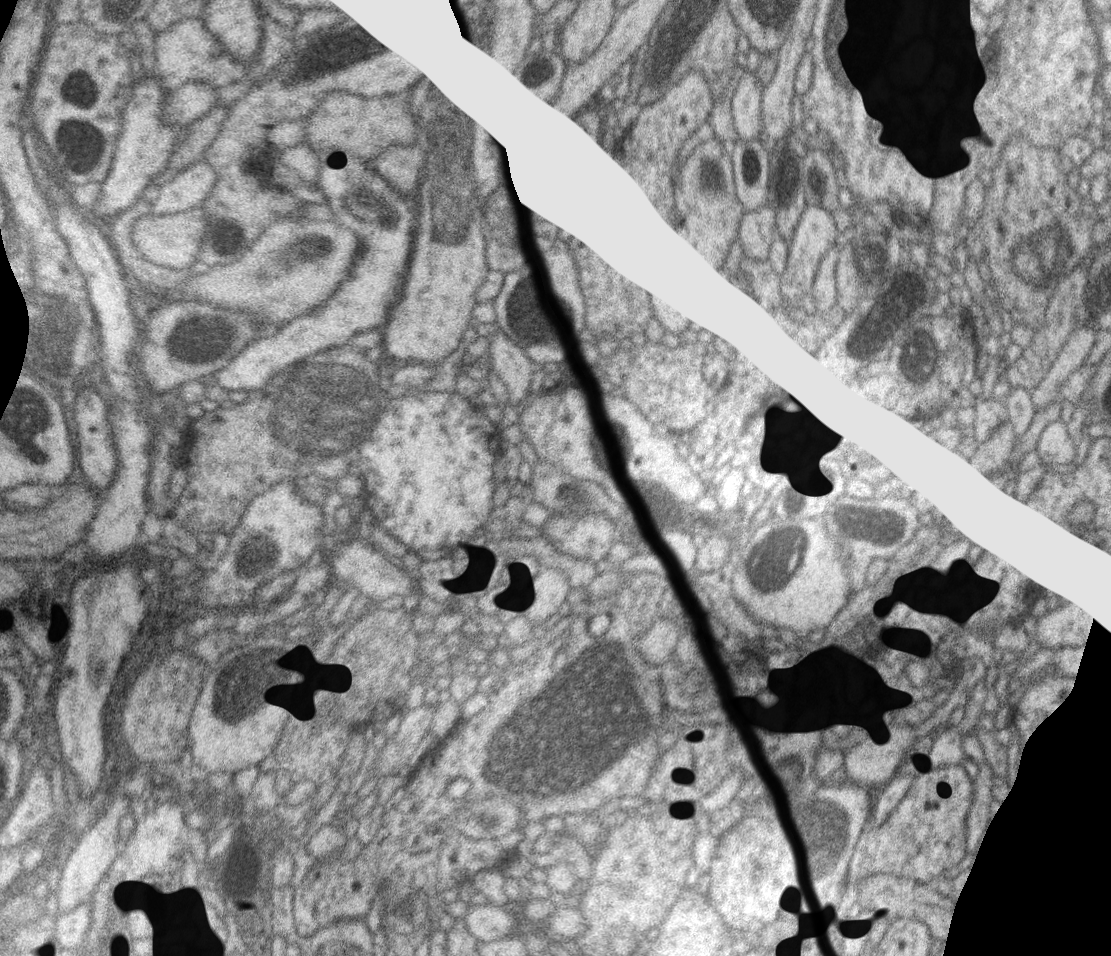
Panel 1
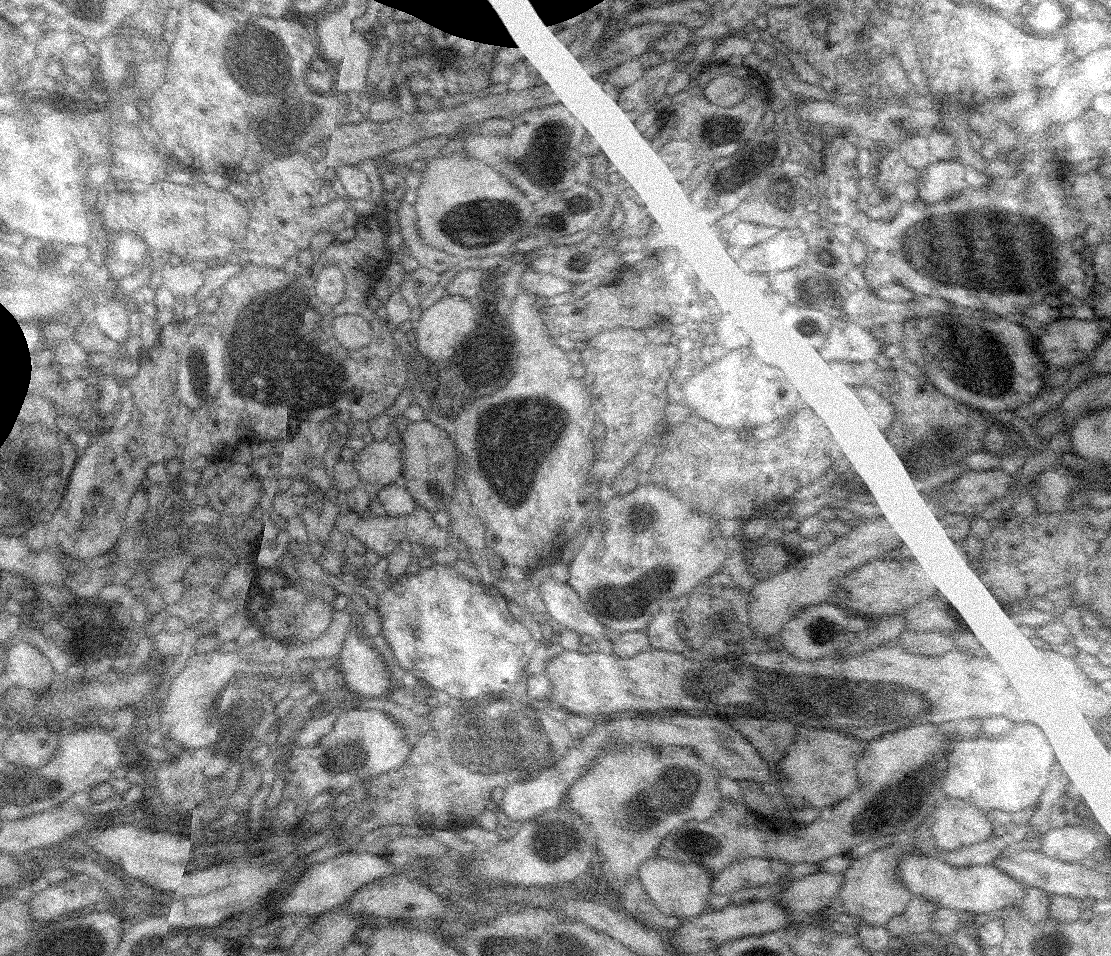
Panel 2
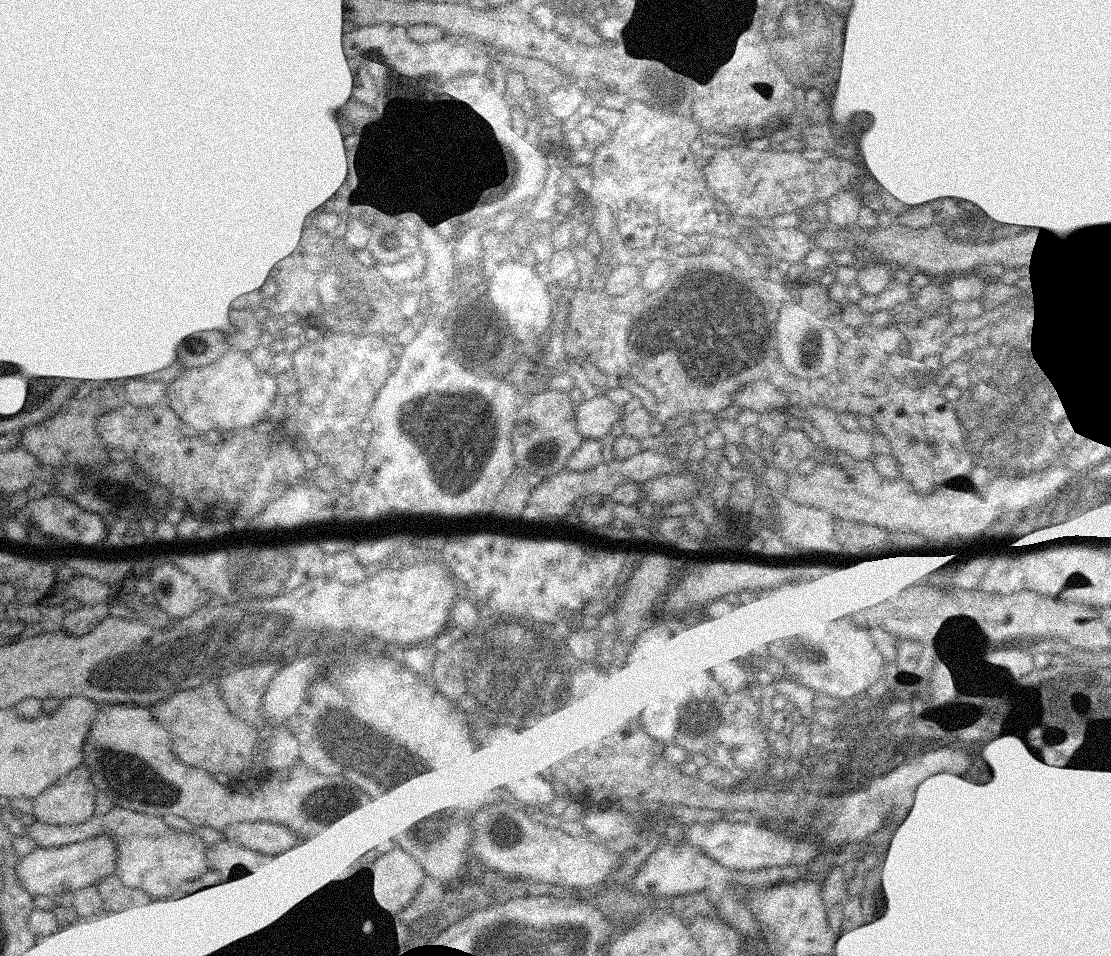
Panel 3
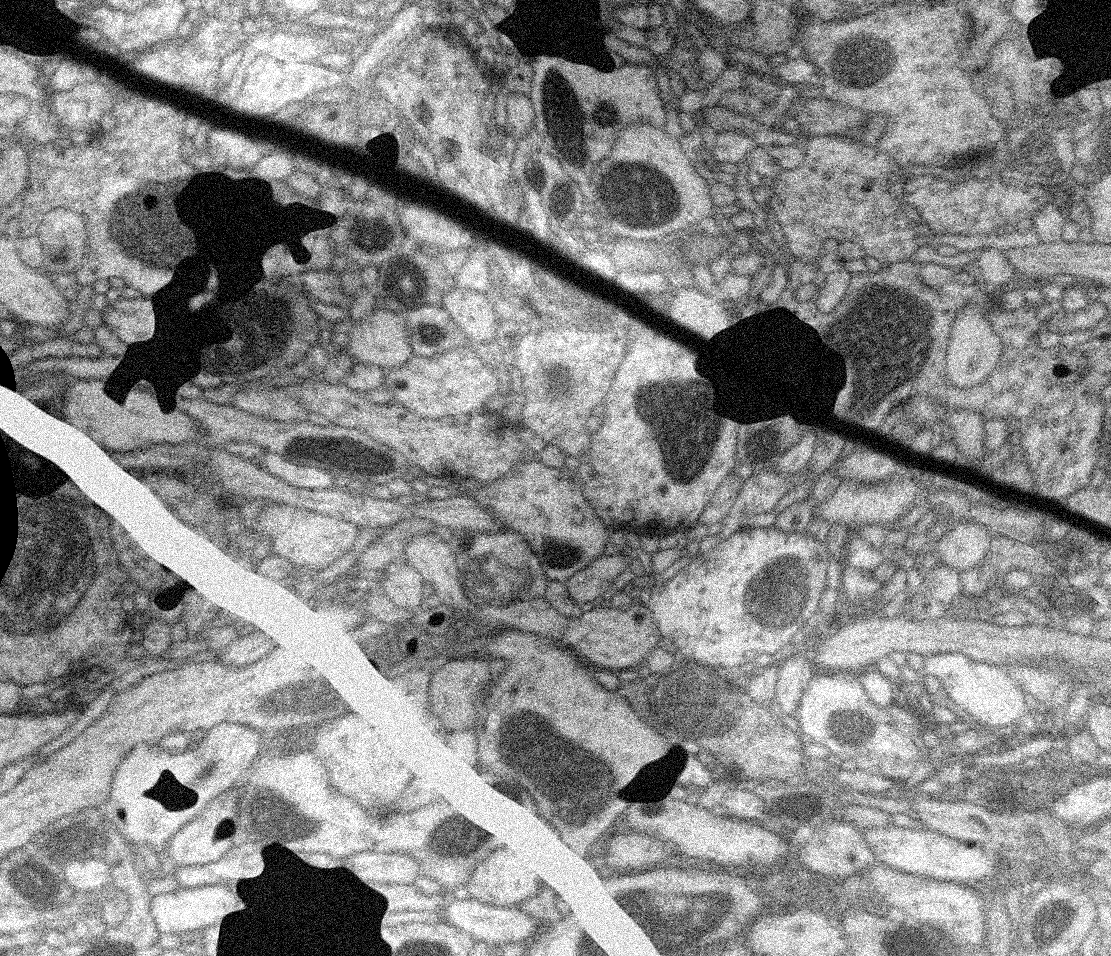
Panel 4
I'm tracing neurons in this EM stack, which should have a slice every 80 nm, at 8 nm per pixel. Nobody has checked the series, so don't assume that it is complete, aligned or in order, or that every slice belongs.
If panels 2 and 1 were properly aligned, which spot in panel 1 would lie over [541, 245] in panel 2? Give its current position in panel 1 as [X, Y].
[766, 499]

